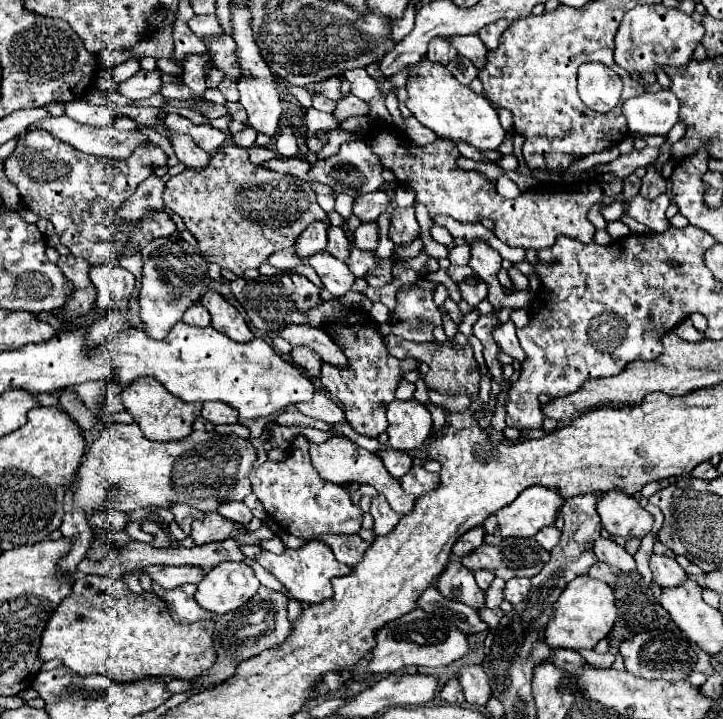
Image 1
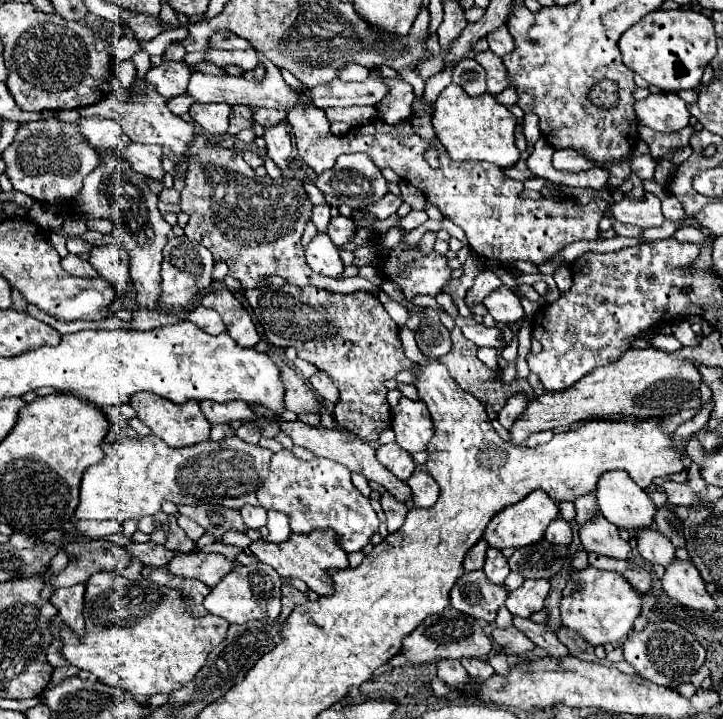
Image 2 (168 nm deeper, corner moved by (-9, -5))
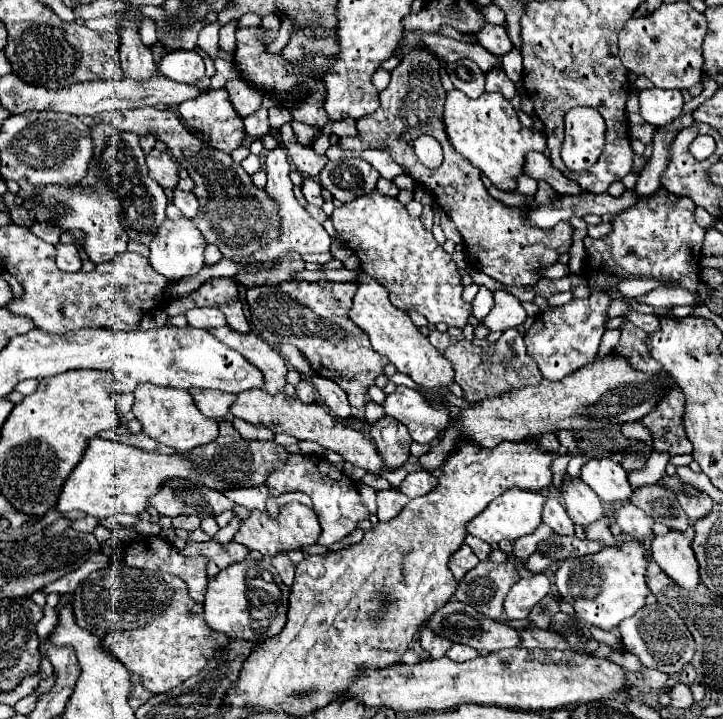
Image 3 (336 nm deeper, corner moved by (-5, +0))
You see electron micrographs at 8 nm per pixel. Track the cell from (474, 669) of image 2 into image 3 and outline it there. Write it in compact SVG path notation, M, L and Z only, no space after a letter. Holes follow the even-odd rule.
M453 644L451 650L447 652L447 656L455 662L467 662L467 660L473 660L479 656L479 652L475 648L469 648L469 646L461 646L461 644Z

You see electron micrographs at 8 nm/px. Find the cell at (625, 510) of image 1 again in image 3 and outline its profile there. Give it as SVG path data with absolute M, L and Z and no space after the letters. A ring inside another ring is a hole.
M591 458L581 468L581 480L591 486L591 490L603 500L603 502L615 502L615 500L629 500L635 492L635 488L627 480L627 472L613 462L611 458Z

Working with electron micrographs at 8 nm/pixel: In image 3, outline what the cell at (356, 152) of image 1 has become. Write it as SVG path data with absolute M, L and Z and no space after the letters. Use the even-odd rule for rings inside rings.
M363 158L329 160L319 174L321 186L327 188L339 202L355 200L357 196L375 190L379 172Z

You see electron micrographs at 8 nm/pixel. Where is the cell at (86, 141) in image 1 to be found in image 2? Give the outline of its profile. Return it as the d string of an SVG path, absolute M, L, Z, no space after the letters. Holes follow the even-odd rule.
M131 143L127 149L119 151L117 157L123 161L131 163L137 173L143 173L151 179L163 179L165 171L161 167L161 147L157 145L141 145L141 143Z

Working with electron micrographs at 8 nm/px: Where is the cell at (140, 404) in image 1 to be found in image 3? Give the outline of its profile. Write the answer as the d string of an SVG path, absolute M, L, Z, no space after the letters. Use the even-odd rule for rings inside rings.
M139 384L133 394L135 394L133 414L143 424L143 432L149 438L173 448L179 454L189 452L195 446L213 442L219 434L217 422L209 420L209 418L201 416L201 412L197 412L197 406L193 404L193 398L187 390L161 388L161 386L153 386L153 384Z

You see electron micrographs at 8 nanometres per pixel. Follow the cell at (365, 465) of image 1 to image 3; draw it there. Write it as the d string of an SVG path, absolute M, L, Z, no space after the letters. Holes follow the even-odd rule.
M249 390L237 394L237 402L231 408L231 414L235 418L243 418L251 424L263 424L271 428L273 432L283 432L289 436L295 436L297 440L309 440L317 442L327 450L335 450L343 456L345 462L351 462L353 466L363 468L369 474L381 474L383 472L383 460L375 450L373 440L369 440L363 432L343 424L337 416L327 412L327 408L319 404L303 404L301 400L289 400L285 394L281 396L269 396L265 390Z

